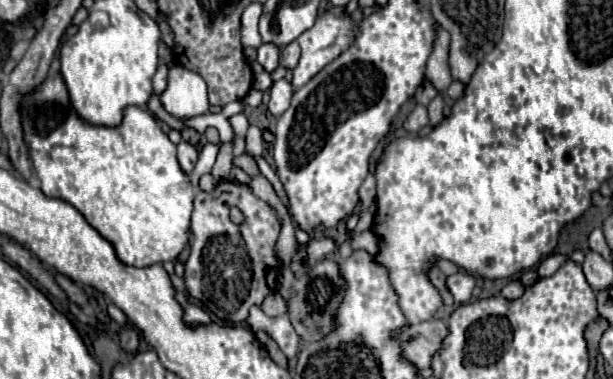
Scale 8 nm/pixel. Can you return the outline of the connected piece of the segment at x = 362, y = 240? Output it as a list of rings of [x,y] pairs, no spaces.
[[[368,230],[368,232],[360,234],[360,236],[356,236],[354,248],[364,248],[364,250],[368,250],[370,254],[376,254],[376,252],[378,252],[378,238]]]

